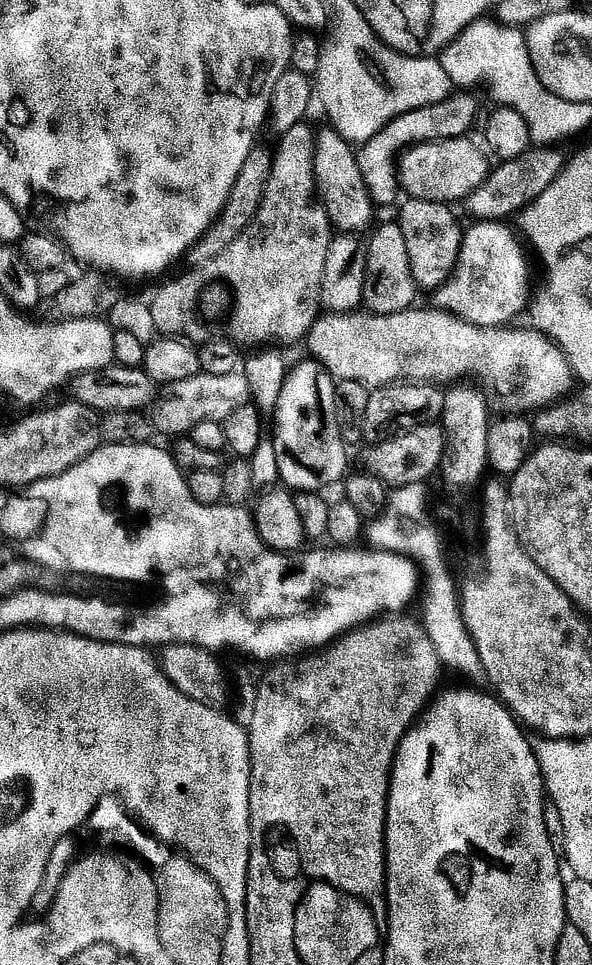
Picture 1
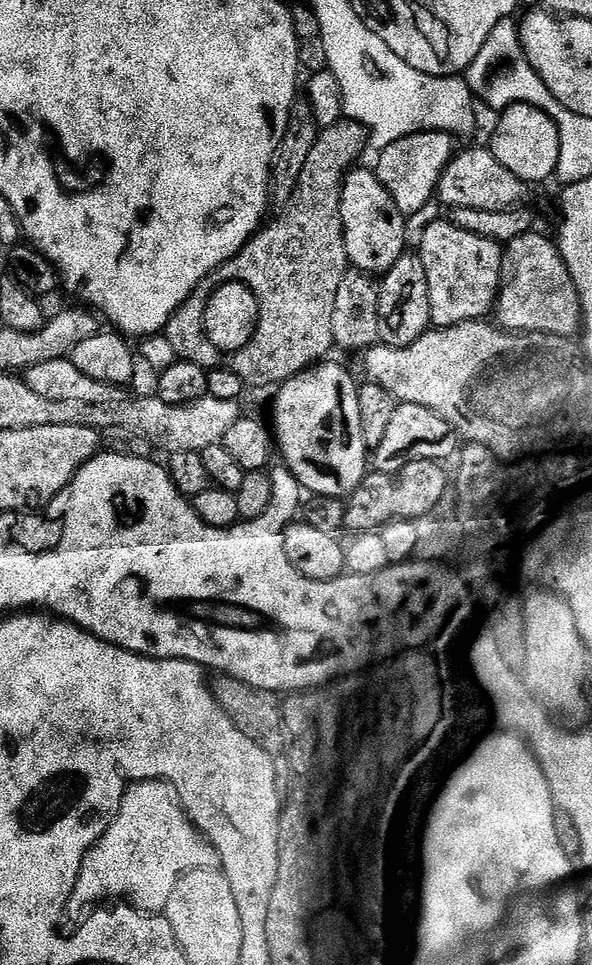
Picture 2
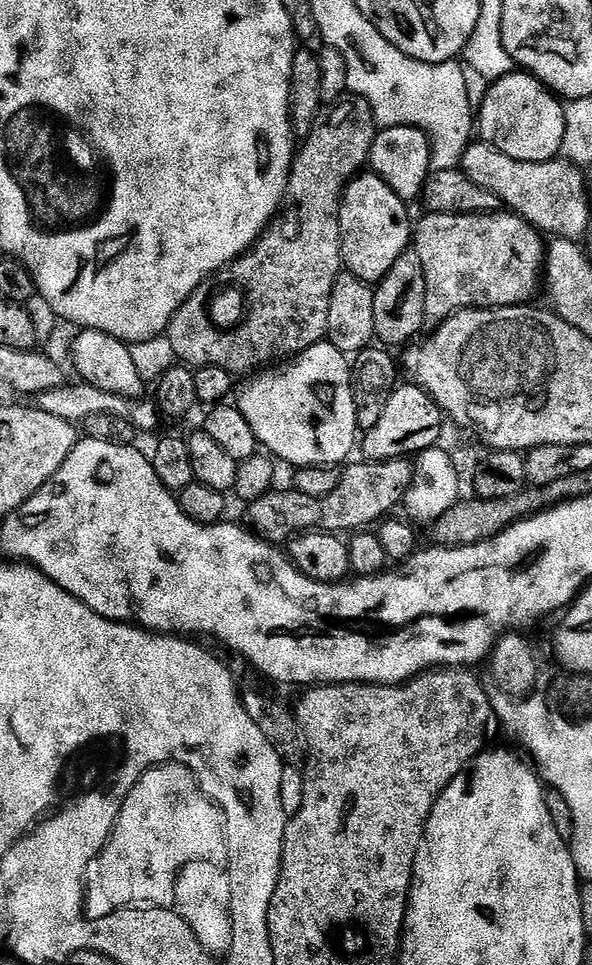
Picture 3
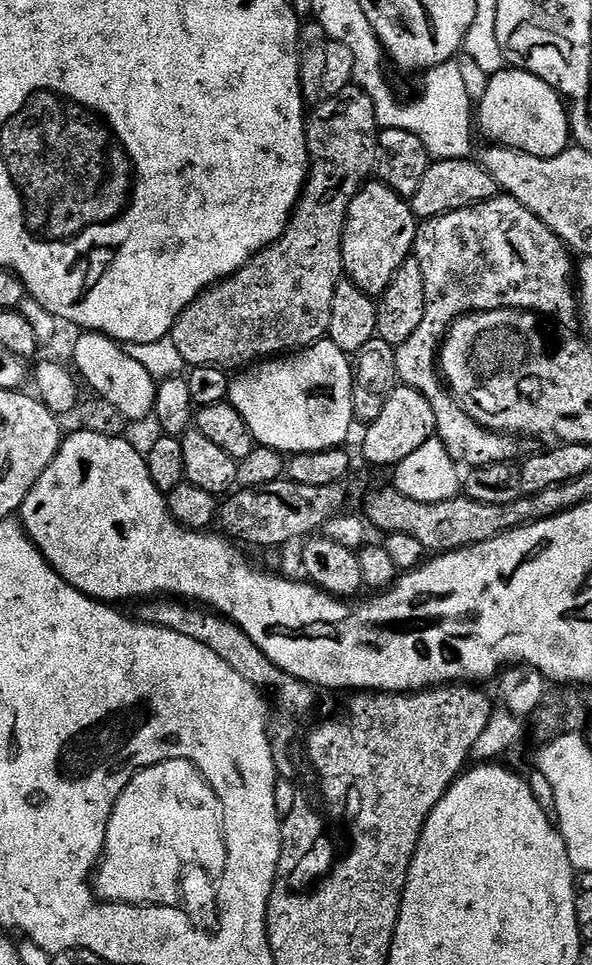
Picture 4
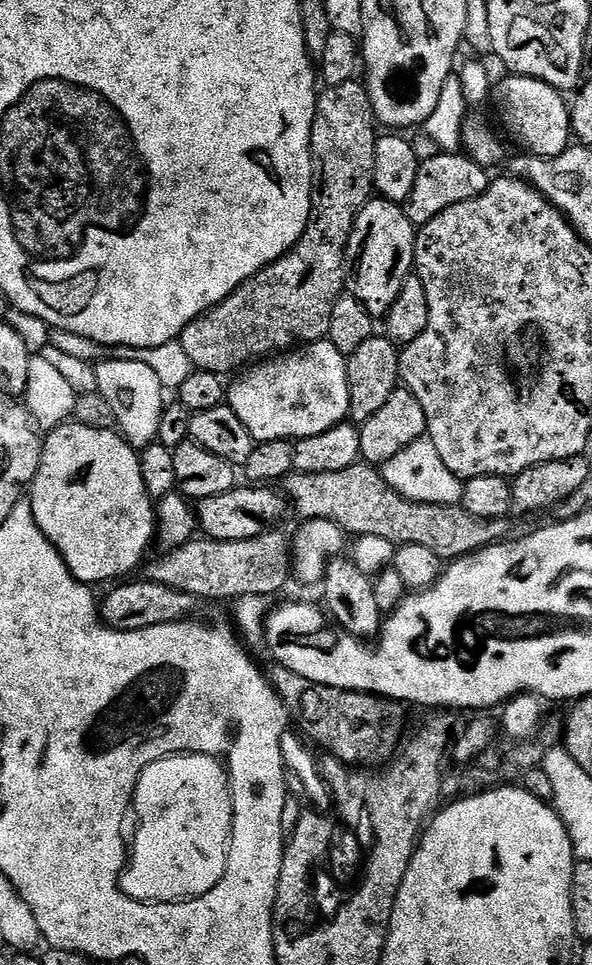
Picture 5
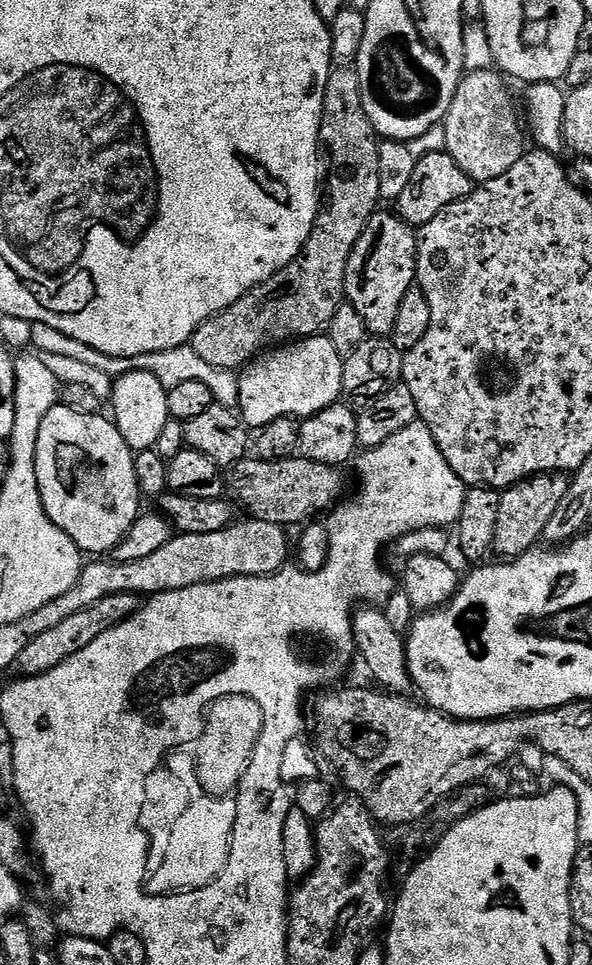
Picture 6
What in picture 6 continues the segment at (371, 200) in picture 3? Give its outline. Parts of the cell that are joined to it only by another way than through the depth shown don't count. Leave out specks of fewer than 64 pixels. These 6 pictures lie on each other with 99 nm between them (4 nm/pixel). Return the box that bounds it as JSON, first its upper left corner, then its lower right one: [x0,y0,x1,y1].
[344,211,417,338]

